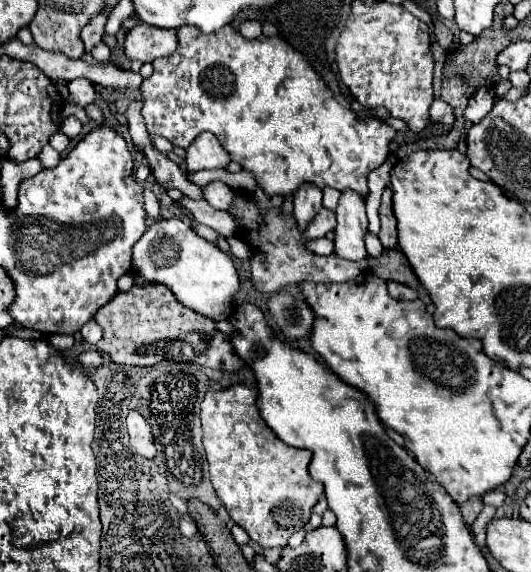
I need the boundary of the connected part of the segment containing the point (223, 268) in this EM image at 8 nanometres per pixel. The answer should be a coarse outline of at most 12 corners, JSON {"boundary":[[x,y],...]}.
{"boundary":[[183,220],[151,224],[133,270],[181,304],[227,320],[241,282],[231,256]]}

